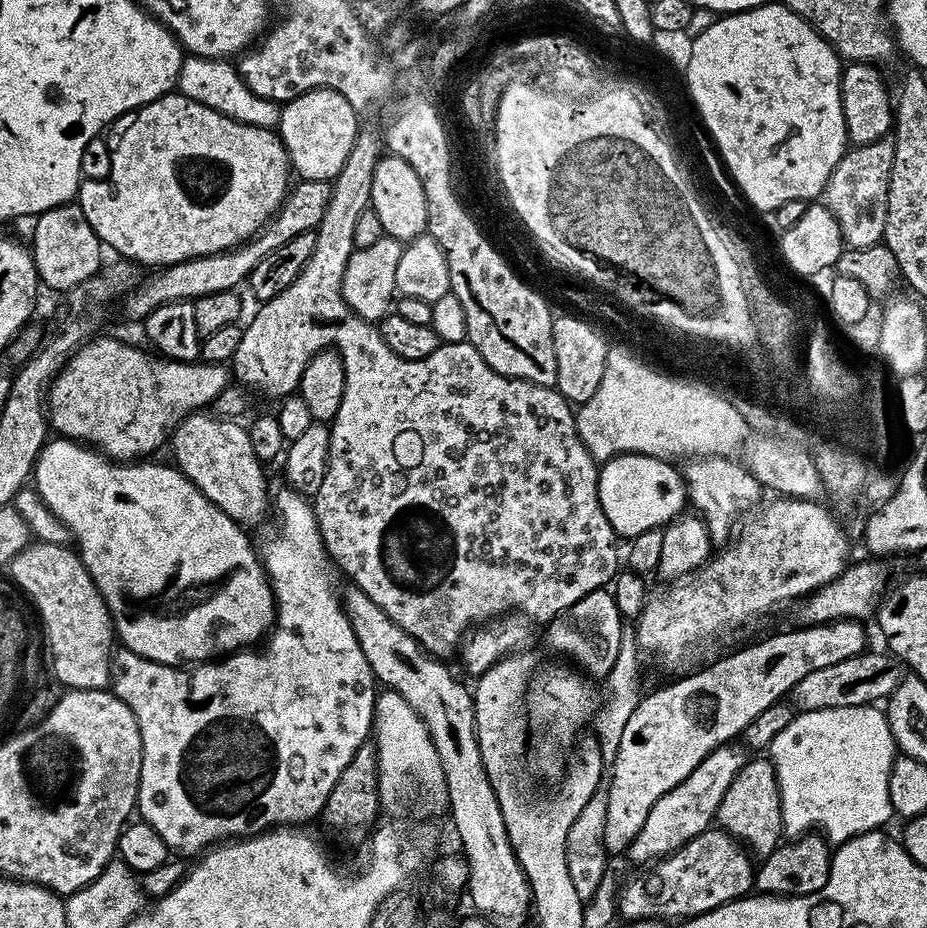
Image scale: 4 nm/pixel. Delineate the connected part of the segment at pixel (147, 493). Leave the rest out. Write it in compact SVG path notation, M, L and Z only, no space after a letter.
M52 438L40 451L40 457L37 458L34 469L36 493L40 495L48 509L68 527L74 544L76 540L75 547L78 549L80 560L86 566L92 581L98 586L108 607L108 613L112 615L114 632L119 643L121 640L124 643L121 645L127 651L159 664L199 666L213 658L223 658L263 641L269 635L276 619L276 605L272 599L272 585L268 574L260 563L257 549L248 541L248 536L244 533L247 531L235 520L231 520L221 508L214 506L214 502L210 502L210 498L206 498L202 490L198 490L198 486L191 484L179 468L171 463L168 463L169 465L148 463L152 462L116 463L91 446L85 446L67 438Z

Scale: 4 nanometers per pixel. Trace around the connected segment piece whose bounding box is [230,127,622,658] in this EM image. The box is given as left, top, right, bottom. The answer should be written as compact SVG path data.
M361 127L356 134L356 141L346 158L346 166L331 181L332 197L322 214L322 222L314 229L316 241L314 242L314 254L310 262L298 274L298 278L282 294L263 301L260 309L252 316L249 324L243 325L244 333L238 350L234 350L234 358L230 362L230 372L236 376L241 385L248 390L257 393L265 392L268 396L283 398L293 395L300 387L302 370L306 370L306 362L314 358L324 348L335 348L340 353L344 369L346 370L346 394L342 394L342 410L330 422L331 434L330 450L328 451L328 468L326 476L319 486L312 500L318 522L320 536L324 539L324 548L329 557L349 576L355 587L362 589L369 598L378 602L386 614L406 634L410 634L425 648L431 656L448 658L448 655L459 649L466 633L489 620L508 613L516 613L527 616L533 622L545 620L551 622L570 606L574 606L586 594L599 592L605 586L611 585L618 569L622 564L622 552L616 549L618 537L616 531L610 526L606 514L602 510L602 502L598 498L598 478L600 469L598 462L588 452L588 447L580 441L580 435L576 429L576 412L573 405L565 400L562 393L555 387L547 388L541 384L535 384L529 380L515 380L509 376L498 374L478 354L473 344L441 343L430 358L421 360L407 360L398 358L386 342L382 342L382 334L379 327L371 320L363 320L344 300L342 294L342 278L346 270L346 262L351 258L354 251L352 239L354 238L354 222L362 210L370 207L372 202L372 187L374 186L374 170L378 166L380 157L385 155L386 145L379 131L372 128Z

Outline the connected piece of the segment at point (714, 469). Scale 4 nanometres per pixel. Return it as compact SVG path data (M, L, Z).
M725 456L691 457L681 467L689 503L698 508L696 510L706 524L713 547L716 548L723 547L731 541L738 521L755 509L764 495L764 489L752 472L743 463L738 464L734 461L735 459Z

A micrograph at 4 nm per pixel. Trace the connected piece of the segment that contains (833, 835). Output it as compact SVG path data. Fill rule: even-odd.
M854 706L853 708L835 708L834 710L814 710L813 712L800 712L790 722L790 726L786 726L786 730L782 730L782 734L778 734L778 738L774 738L770 749L771 759L776 766L776 777L778 778L778 790L780 791L780 809L782 810L782 822L784 823L785 833L789 837L795 838L805 835L809 831L811 824L817 824L819 831L833 845L839 846L847 844L850 838L871 834L885 827L884 823L888 819L893 819L894 813L890 806L890 782L888 775L892 769L892 764L896 761L898 749L896 742L891 736L890 726L888 725L885 713L876 706Z

